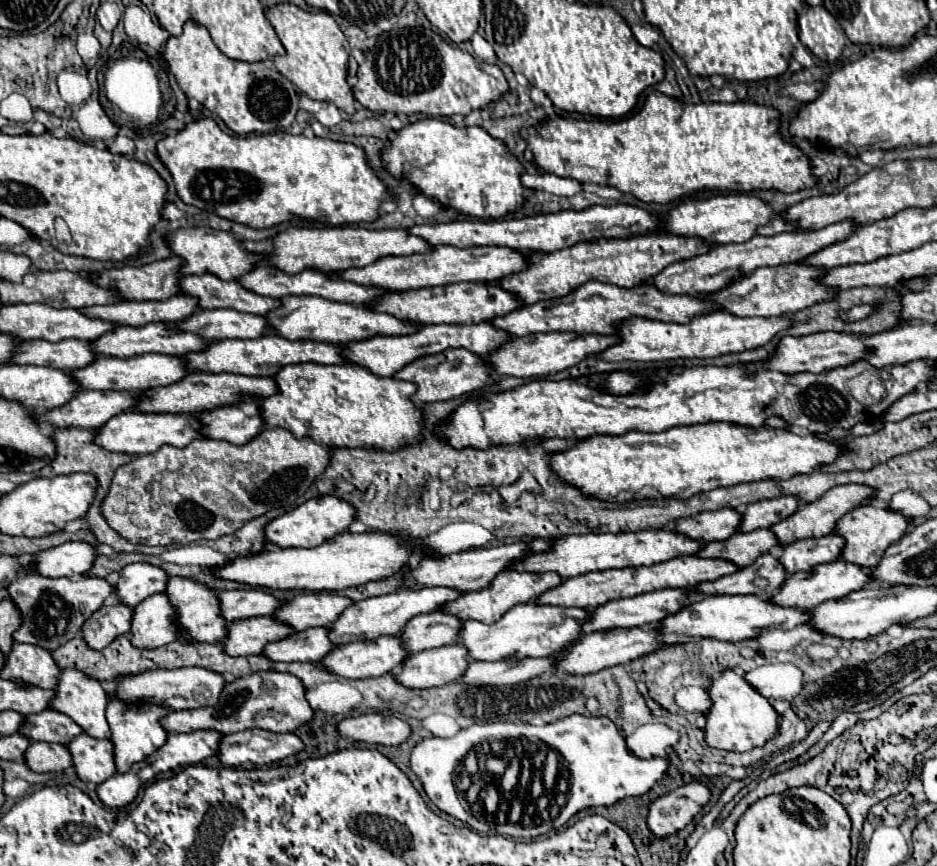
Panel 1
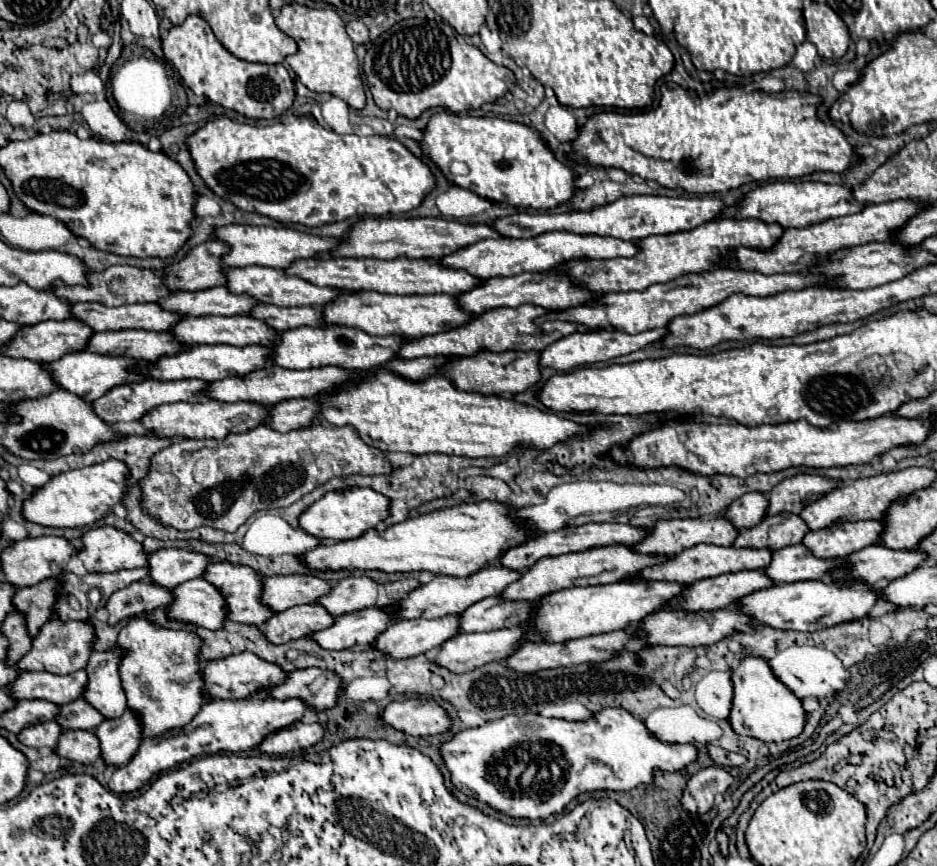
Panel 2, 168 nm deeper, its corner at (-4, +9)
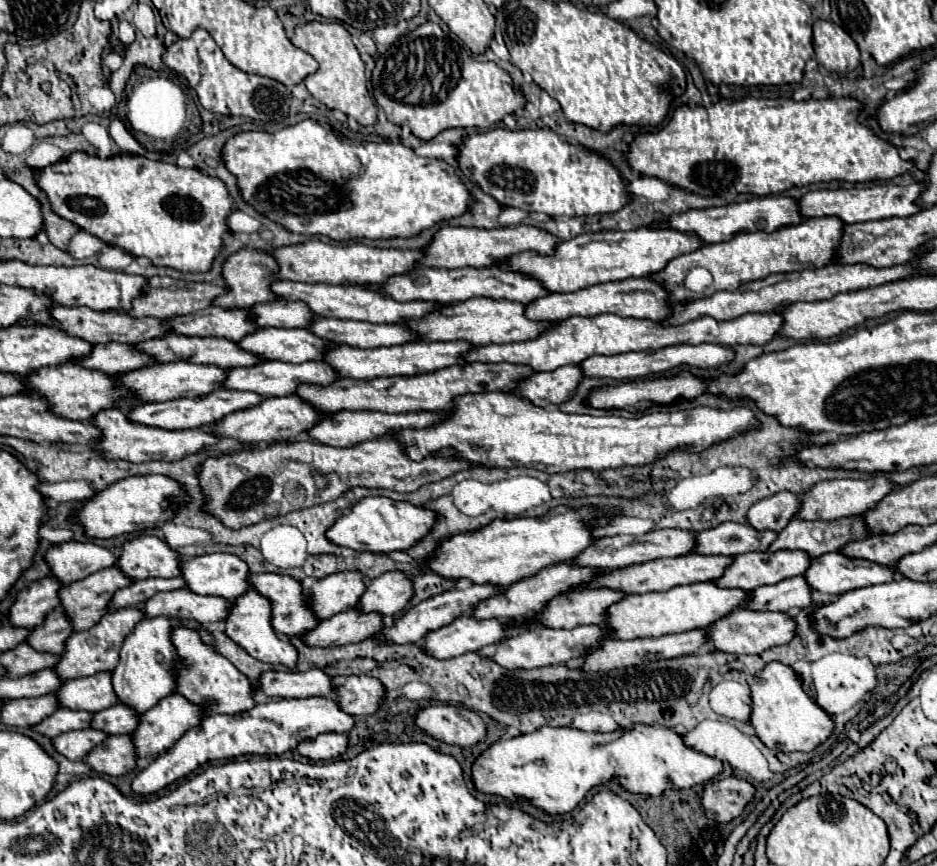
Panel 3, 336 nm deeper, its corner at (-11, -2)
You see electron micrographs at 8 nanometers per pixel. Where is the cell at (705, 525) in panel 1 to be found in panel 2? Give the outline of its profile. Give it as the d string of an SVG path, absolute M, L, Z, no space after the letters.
M749 492L743 494L739 500L735 500L725 512L723 516L727 520L731 520L739 530L743 528L753 528L755 524L759 524L765 518L765 510L767 510L767 496L761 492Z

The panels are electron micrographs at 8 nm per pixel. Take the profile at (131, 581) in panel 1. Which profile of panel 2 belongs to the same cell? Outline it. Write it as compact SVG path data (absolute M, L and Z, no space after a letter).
M185 548L157 550L149 556L149 576L155 584L175 588L187 580L201 578L213 558Z

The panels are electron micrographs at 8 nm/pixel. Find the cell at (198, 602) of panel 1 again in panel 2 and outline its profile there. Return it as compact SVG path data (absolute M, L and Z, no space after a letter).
M213 562L207 568L207 572L205 572L205 580L211 582L211 584L215 584L225 594L225 598L227 598L227 610L229 610L229 620L233 620L233 622L263 626L275 614L261 600L261 594L263 594L263 576L259 572L255 572L251 566L231 564L231 562L217 562L217 564Z

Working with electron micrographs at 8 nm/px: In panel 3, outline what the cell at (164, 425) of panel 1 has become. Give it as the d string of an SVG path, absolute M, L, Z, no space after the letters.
M296 395L264 397L258 407L250 407L246 411L234 411L234 415L226 415L226 419L212 423L208 431L218 437L230 437L248 445L260 445L260 443L270 443L270 441L288 441L308 431L320 417L322 413L318 413L314 407L310 407Z

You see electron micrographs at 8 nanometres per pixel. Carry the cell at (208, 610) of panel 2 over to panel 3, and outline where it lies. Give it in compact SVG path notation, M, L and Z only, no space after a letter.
M254 589L246 591L244 595L240 595L232 601L228 615L224 619L224 625L226 625L224 633L236 645L246 649L252 657L256 657L260 661L268 661L268 663L282 663L282 665L294 669L298 653L294 651L294 647L288 641L280 639L280 635L272 629L272 625L270 625L270 603L266 603L266 597L258 595Z

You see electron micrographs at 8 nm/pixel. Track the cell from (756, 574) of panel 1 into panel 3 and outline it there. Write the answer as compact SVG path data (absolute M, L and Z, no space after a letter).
M826 553L810 561L804 579L810 589L820 593L842 593L858 587L888 583L894 579L894 567L882 567L864 559L846 559L840 553Z

